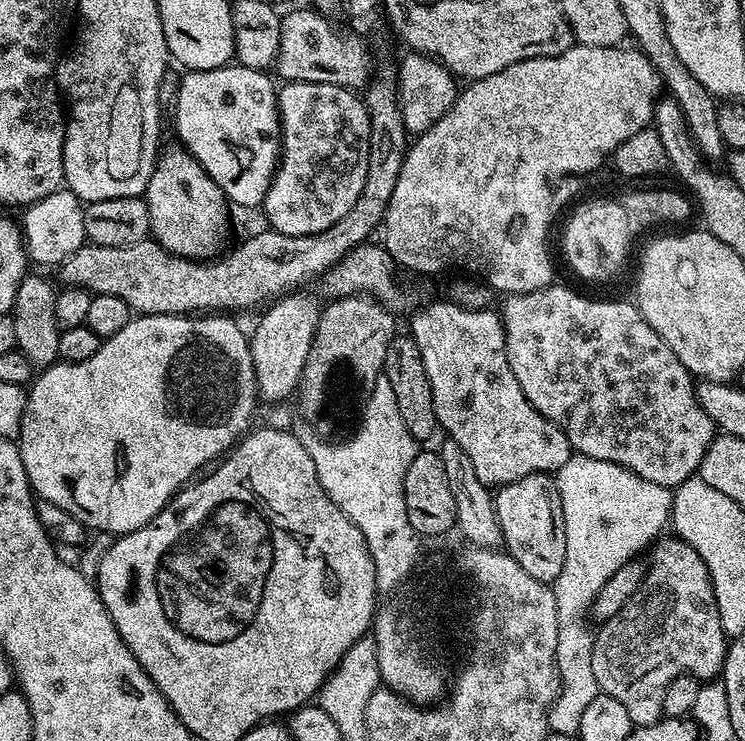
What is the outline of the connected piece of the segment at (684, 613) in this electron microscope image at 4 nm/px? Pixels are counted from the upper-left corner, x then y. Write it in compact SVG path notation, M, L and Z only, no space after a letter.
M679 538L655 541L656 548L642 586L609 620L599 625L594 636L594 678L598 678L601 693L618 698L626 706L633 725L655 724L664 716L662 698L666 698L666 686L684 672L701 678L716 678L724 667L724 655L728 653L729 641L718 618L718 602L714 598L712 579L706 570L706 562L698 558L698 552Z

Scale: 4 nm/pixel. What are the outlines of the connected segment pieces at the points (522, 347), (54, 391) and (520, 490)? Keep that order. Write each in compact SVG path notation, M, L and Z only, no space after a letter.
M556 287L539 288L533 292L517 292L509 295L505 299L508 301L505 302L504 308L502 307L510 370L514 370L514 378L518 378L518 386L522 386L522 394L526 394L526 398L538 410L538 414L542 414L564 431L566 438L572 444L573 453L598 458L602 462L614 462L646 478L646 482L654 482L658 486L673 490L682 482L697 475L700 471L700 463L717 435L718 429L699 405L694 377L688 367L680 361L678 354L674 354L674 350L670 350L668 343L648 325L635 303L623 304L620 300L591 300L588 296L579 296L572 288Z
M185 314L183 316L137 315L118 334L107 337L101 343L98 354L86 358L86 362L56 362L45 367L44 372L31 381L27 389L28 401L22 414L22 426L18 447L22 466L28 475L33 493L39 499L62 506L66 514L74 514L85 529L97 528L100 532L123 534L146 526L168 505L168 501L197 475L203 464L219 461L253 427L252 415L256 412L258 389L252 357L252 345L247 331L243 332L228 314Z
M546 472L518 478L518 482L499 485L494 492L494 501L503 536L502 544L508 555L516 559L518 566L522 566L530 578L538 578L543 584L551 585L558 574L562 574L562 566L566 563L566 526L562 518L562 498L558 494L555 479Z

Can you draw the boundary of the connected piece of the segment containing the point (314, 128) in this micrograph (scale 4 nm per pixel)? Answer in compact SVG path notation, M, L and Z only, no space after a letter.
M297 80L285 83L283 87L278 92L279 160L288 160L288 164L277 163L262 213L268 219L267 227L271 231L309 236L334 226L334 222L338 222L354 202L358 202L366 176L336 172L336 164L332 164L332 172L328 172L328 168L324 168L320 160L312 160L308 152L312 152L312 148L320 148L316 140L364 140L364 160L370 162L370 114L367 103L361 97L359 100L356 97L359 95L350 88Z

